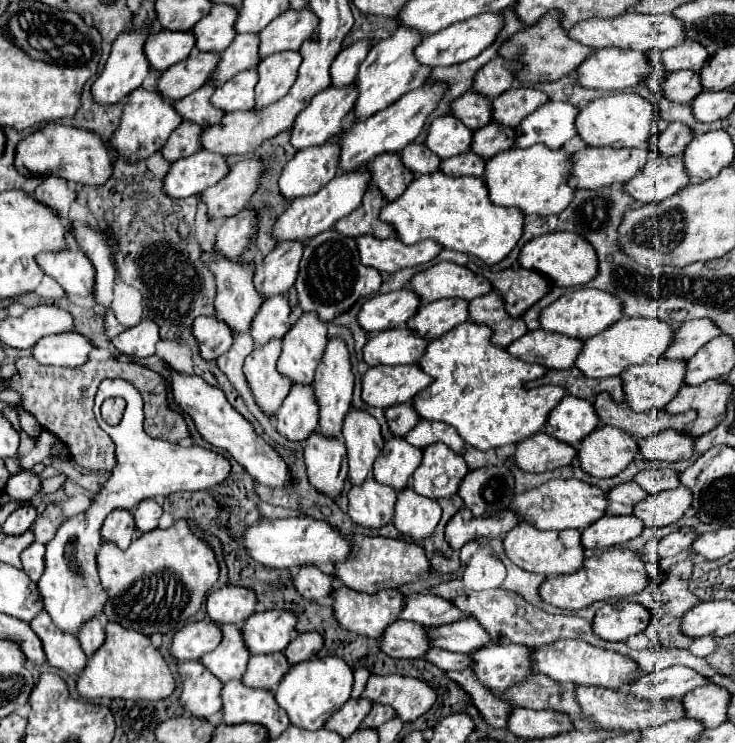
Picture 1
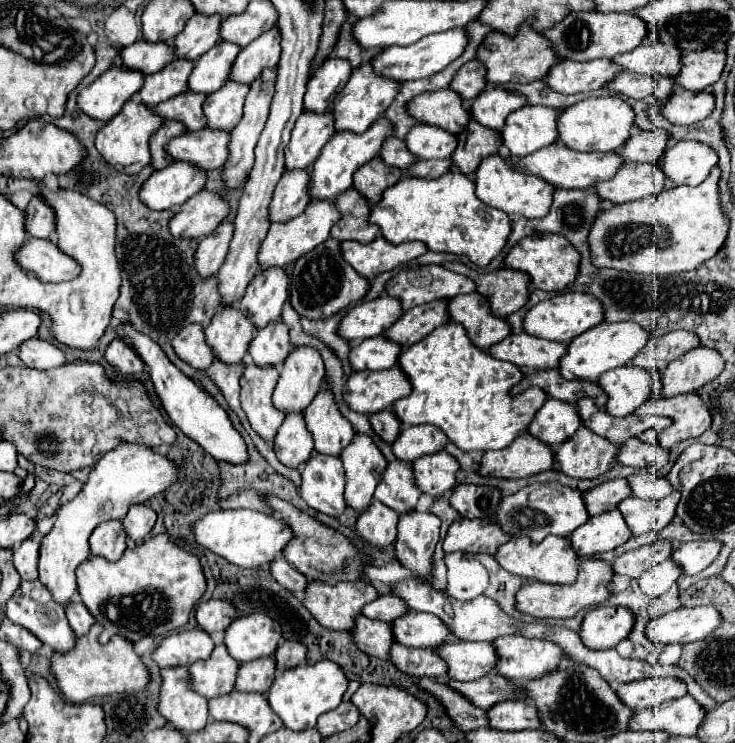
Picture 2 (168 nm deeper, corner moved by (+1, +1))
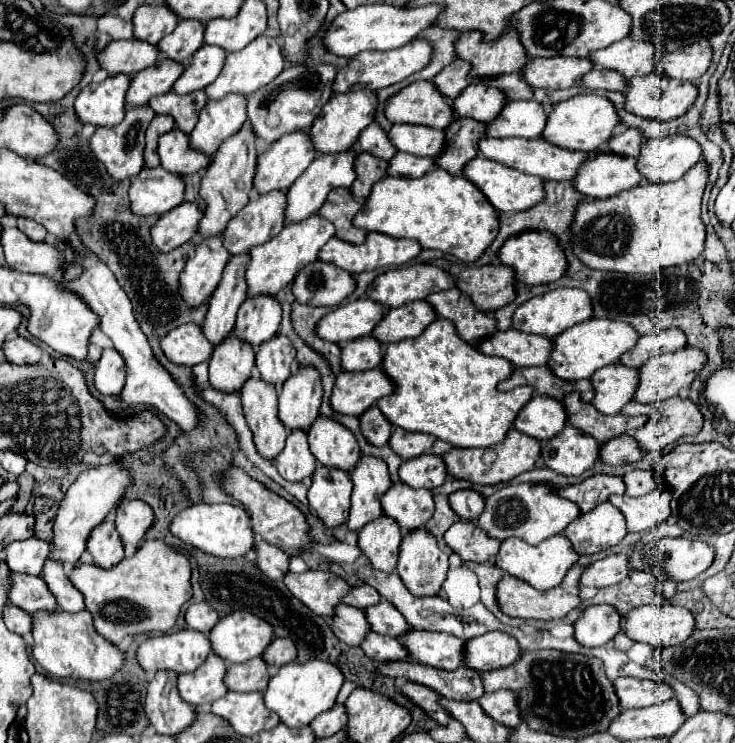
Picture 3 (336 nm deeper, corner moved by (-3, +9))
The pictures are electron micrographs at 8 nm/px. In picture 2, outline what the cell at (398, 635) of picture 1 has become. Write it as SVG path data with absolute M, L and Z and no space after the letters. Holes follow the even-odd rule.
M361 616L357 630L353 630L351 634L355 638L355 644L359 644L359 650L381 660L389 658L391 646L395 644L393 624L385 624L383 620L371 620Z

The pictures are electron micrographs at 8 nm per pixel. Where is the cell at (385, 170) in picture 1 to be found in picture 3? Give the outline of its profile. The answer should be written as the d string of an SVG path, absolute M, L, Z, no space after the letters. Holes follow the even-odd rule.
M361 152L357 158L355 158L355 172L357 172L357 180L353 182L353 186L349 188L353 198L363 202L363 198L369 196L373 184L385 176L385 168L387 168L387 162L383 160L377 160L375 156L369 156L367 152Z

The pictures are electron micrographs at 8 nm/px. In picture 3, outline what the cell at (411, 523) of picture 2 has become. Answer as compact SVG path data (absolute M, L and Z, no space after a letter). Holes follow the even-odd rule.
M425 528L413 536L403 536L397 574L413 596L437 596L447 578L447 568L447 554Z

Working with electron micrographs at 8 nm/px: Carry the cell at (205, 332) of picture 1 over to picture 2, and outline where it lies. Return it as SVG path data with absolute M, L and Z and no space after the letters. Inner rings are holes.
M201 324L181 328L181 332L173 338L173 348L181 360L197 370L209 368L209 364L215 360L215 352L209 348Z

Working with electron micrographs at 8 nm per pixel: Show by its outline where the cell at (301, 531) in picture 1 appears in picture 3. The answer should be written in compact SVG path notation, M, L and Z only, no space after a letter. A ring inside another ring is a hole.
M193 504L179 512L171 526L171 534L193 548L217 556L217 558L239 558L253 550L253 530L249 524L249 514L233 504Z

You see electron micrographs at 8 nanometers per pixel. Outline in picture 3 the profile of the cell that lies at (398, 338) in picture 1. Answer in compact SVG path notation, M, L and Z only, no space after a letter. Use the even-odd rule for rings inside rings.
M373 336L349 340L341 348L341 368L345 372L363 372L377 368L381 364L381 352L381 342L373 340Z

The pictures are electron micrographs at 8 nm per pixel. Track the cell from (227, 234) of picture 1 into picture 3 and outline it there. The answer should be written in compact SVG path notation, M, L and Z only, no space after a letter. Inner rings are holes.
M221 234L197 244L195 258L187 260L179 276L179 294L189 308L197 308L211 298L229 258L229 252L221 244Z

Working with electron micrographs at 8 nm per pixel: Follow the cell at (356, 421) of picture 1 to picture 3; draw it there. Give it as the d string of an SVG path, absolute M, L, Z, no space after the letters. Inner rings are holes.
M361 456L361 464L351 472L353 494L351 494L351 514L347 520L349 530L359 532L365 524L373 522L383 514L381 496L391 486L387 464L373 456Z

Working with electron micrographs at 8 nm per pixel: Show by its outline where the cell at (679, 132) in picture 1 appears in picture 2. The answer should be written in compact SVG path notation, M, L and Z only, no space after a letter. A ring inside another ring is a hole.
M657 128L653 132L635 132L621 150L621 156L629 162L657 162L665 154L669 144L669 132Z

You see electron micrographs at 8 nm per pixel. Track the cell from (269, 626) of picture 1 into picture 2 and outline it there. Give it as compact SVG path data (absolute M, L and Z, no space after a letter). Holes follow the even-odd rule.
M249 614L233 620L225 630L225 644L229 654L241 664L271 656L277 650L283 632L281 626L267 614Z

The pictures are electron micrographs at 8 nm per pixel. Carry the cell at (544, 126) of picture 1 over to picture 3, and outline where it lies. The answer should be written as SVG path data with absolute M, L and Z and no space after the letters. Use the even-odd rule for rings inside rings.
M513 100L507 102L495 120L487 124L485 136L489 138L541 138L545 128L545 108L535 100Z

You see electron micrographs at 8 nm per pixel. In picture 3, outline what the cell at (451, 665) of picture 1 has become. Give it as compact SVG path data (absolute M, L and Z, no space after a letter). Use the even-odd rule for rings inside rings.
M369 632L359 648L365 652L365 656L369 656L371 660L377 660L377 662L409 658L405 648L401 648L401 642L397 638L381 636L381 634L375 634L375 632Z

